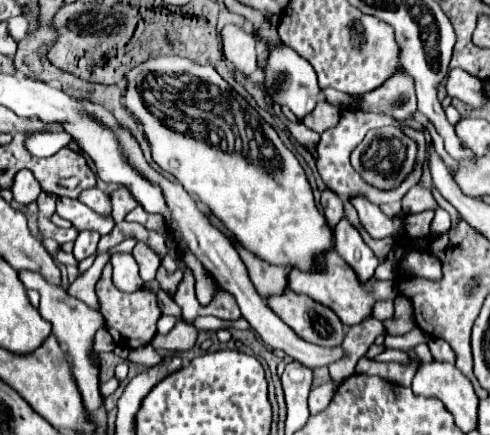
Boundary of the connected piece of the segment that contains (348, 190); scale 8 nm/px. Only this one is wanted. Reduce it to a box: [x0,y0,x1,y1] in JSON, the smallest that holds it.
[316,104,426,204]

